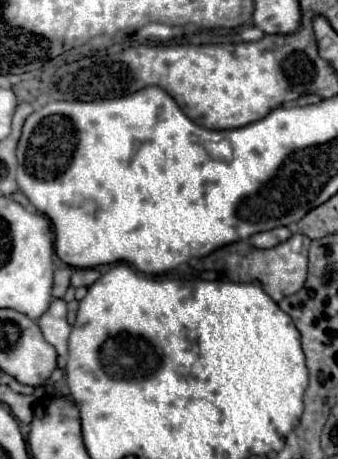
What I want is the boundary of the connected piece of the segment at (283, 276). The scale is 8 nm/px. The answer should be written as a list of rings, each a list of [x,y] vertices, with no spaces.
[[[295,233],[289,241],[279,243],[277,247],[271,247],[271,249],[257,249],[257,247],[253,247],[249,241],[237,241],[237,243],[227,245],[223,251],[217,251],[217,253],[213,253],[211,257],[207,257],[207,263],[211,263],[211,267],[213,267],[215,261],[219,261],[219,259],[225,261],[225,277],[227,277],[227,279],[237,281],[237,283],[259,283],[259,285],[265,289],[265,293],[267,293],[269,297],[273,297],[273,301],[281,301],[283,297],[297,293],[297,289],[301,289],[301,285],[305,283],[309,243],[311,243],[311,241],[309,241],[305,235],[301,235],[301,233]]]

